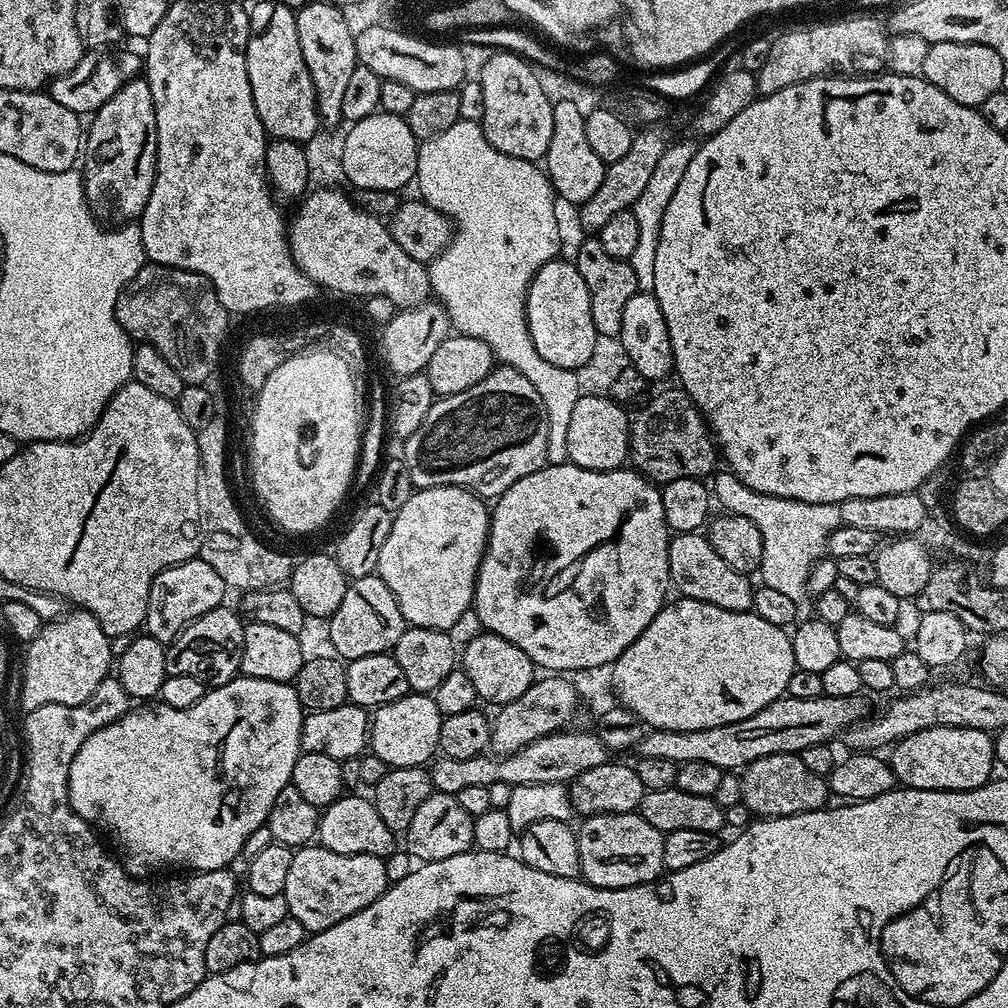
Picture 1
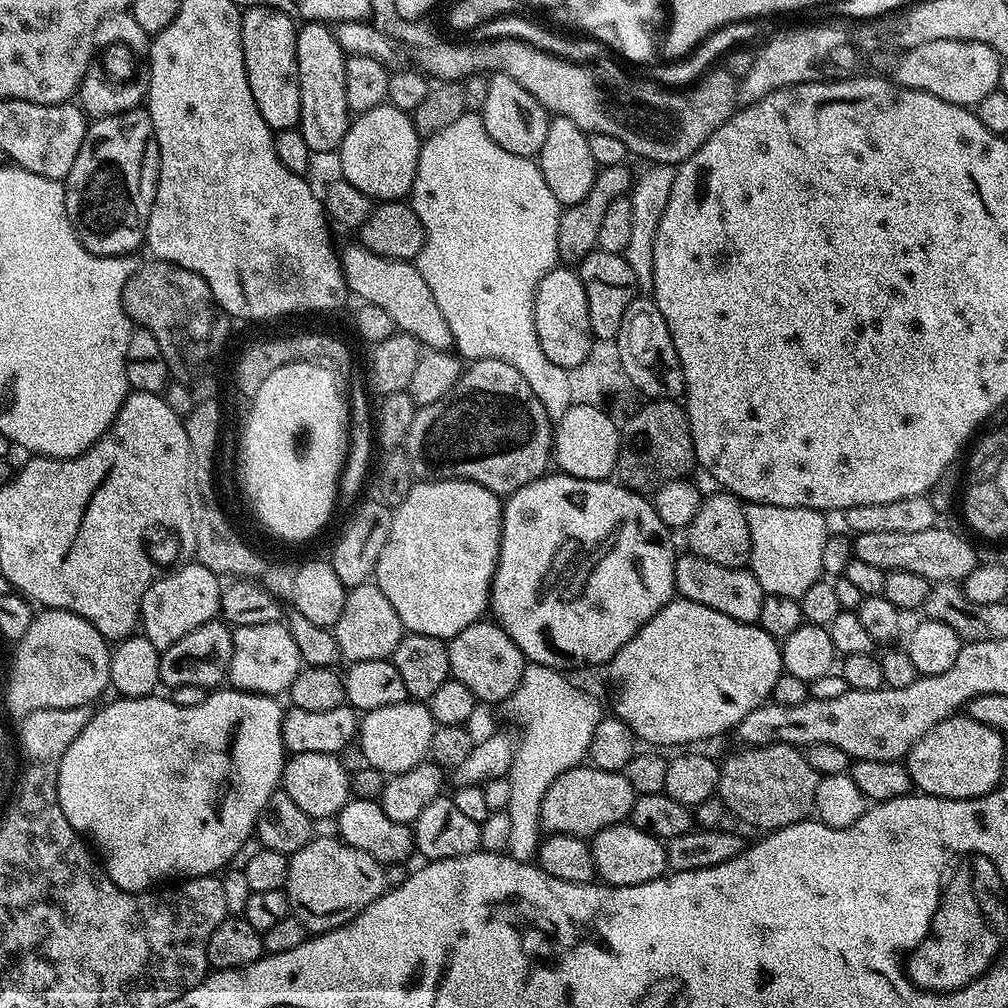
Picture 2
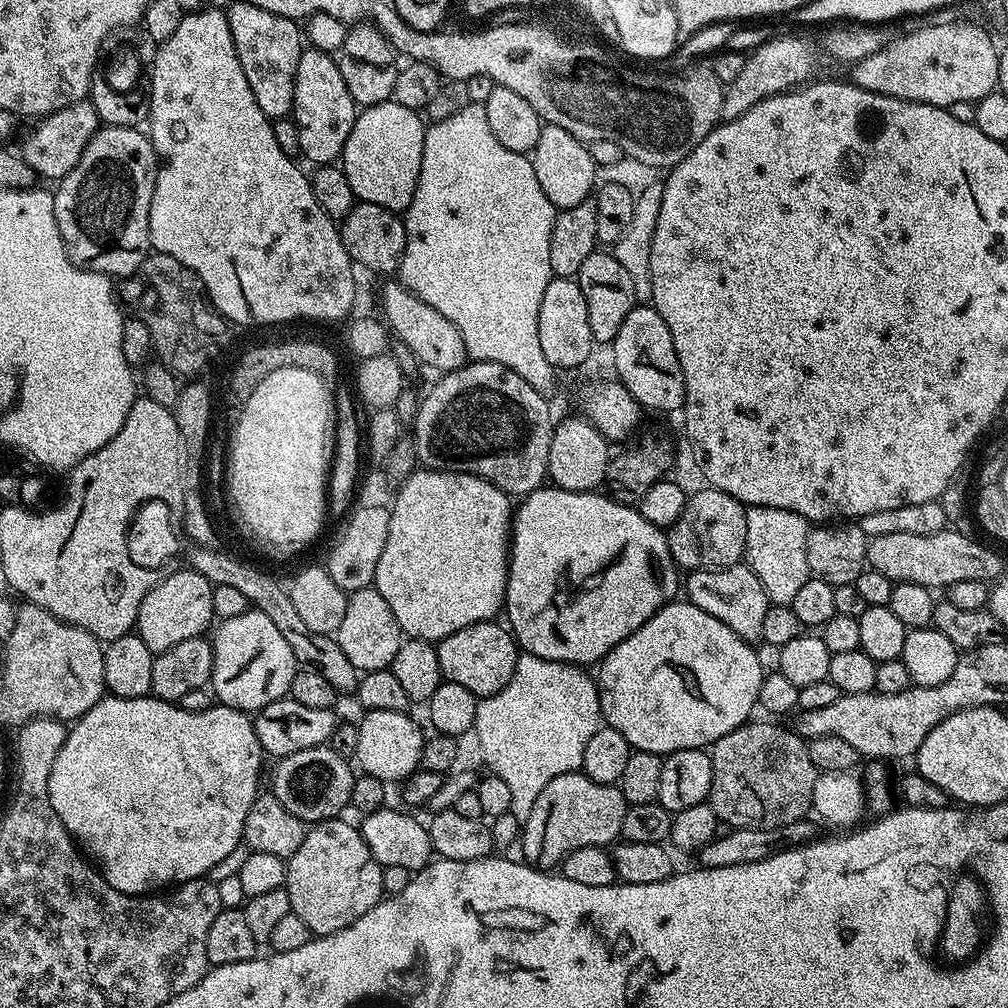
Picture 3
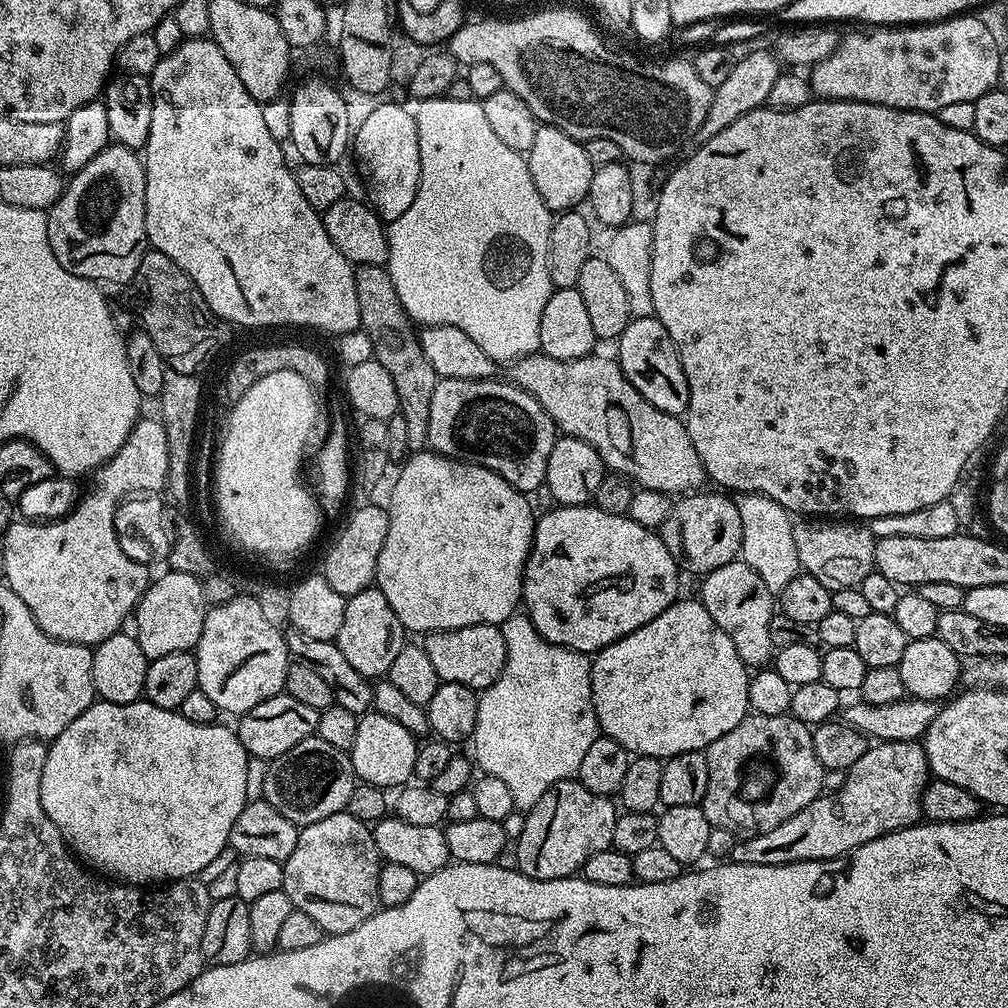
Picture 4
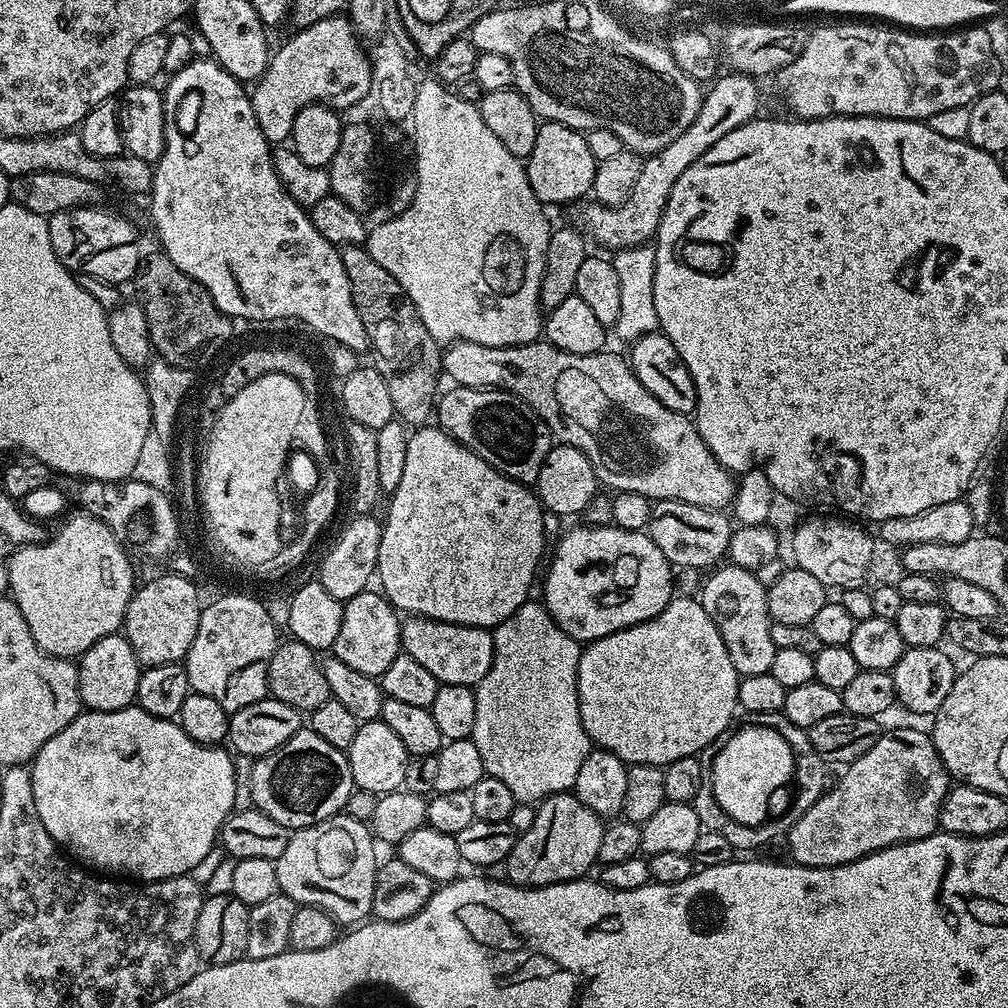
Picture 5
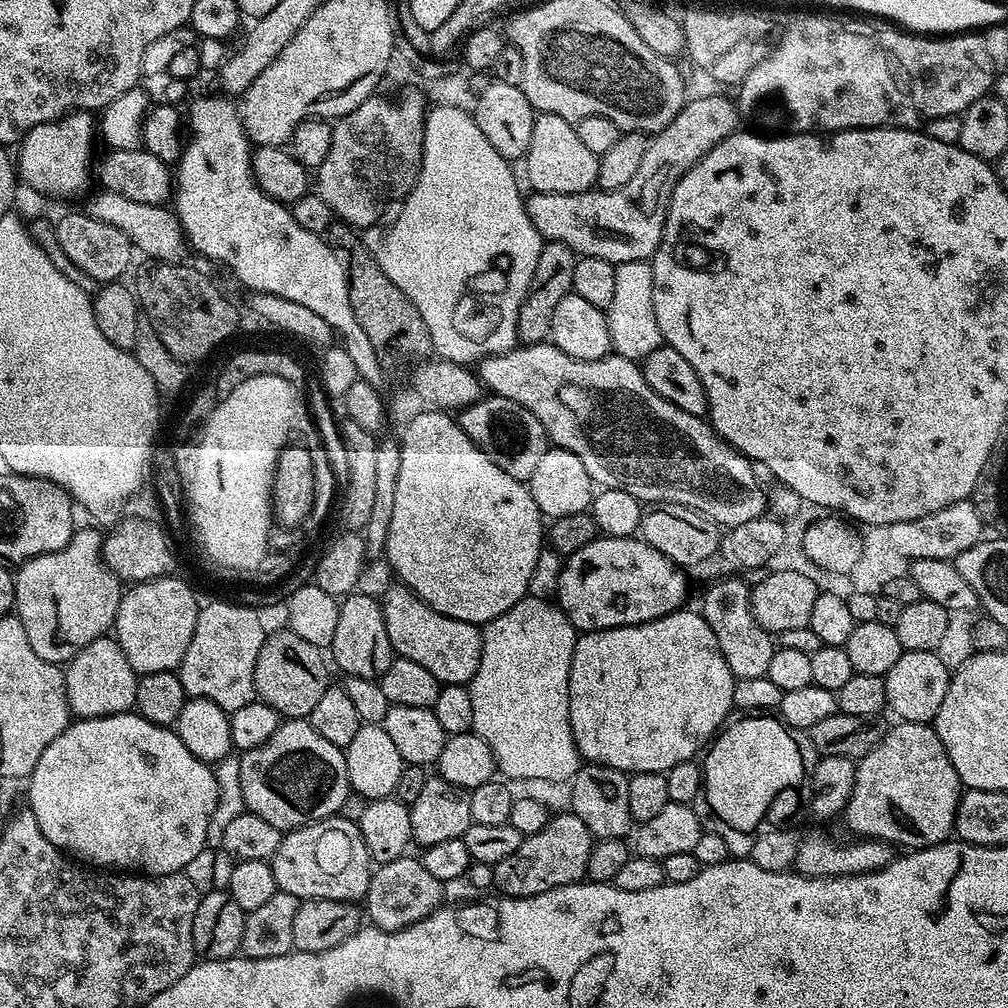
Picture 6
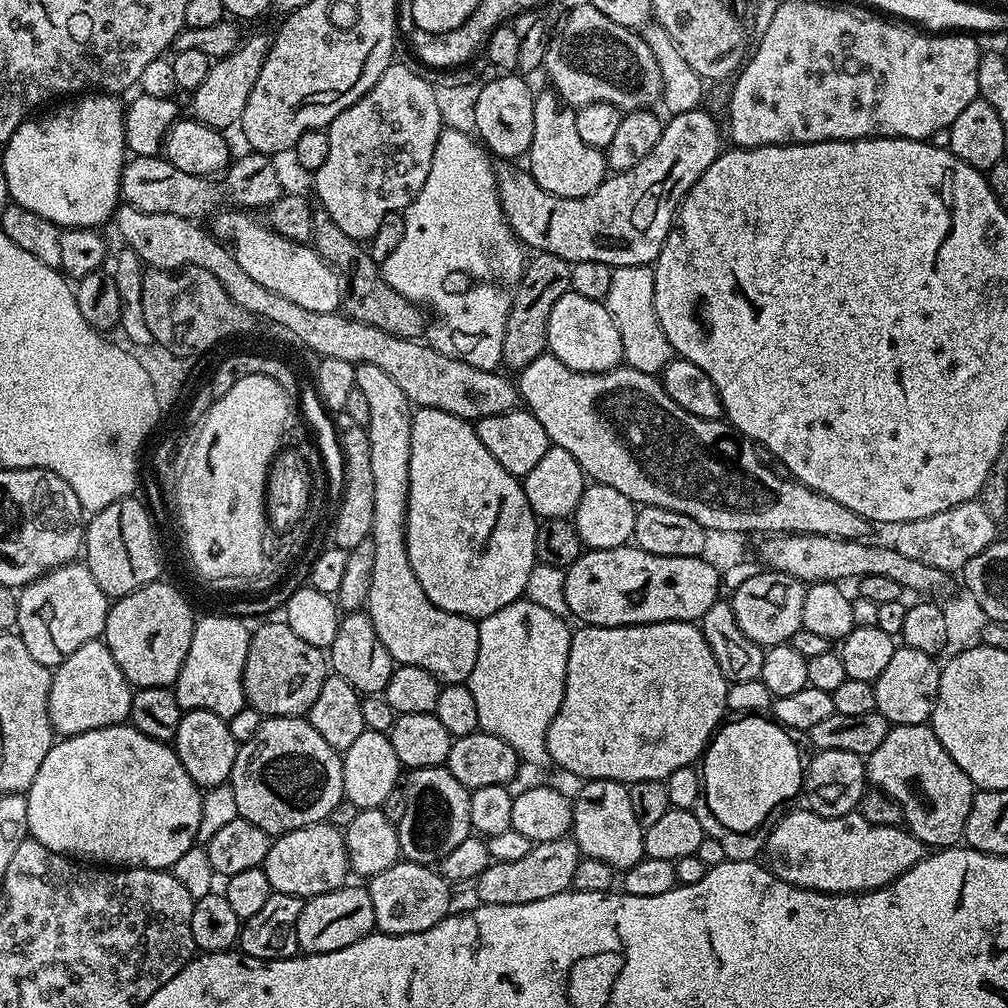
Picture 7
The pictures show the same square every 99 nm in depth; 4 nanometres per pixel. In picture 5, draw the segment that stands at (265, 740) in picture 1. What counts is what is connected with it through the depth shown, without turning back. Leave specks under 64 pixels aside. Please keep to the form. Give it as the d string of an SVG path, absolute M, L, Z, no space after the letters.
M139 706L113 712L84 710L72 719L70 726L54 734L54 738L50 738L50 742L46 742L42 750L38 750L36 759L31 761L34 806L38 810L38 818L42 818L42 826L46 826L52 841L60 845L65 853L75 857L81 865L97 873L115 874L117 877L131 878L136 882L186 876L194 870L194 866L197 866L202 858L206 857L206 854L210 853L212 848L217 847L220 827L228 821L228 817L237 807L236 764L232 759L234 759L233 753L227 747L199 744L197 740L190 738L190 734L186 734L186 730L180 728L175 719L163 720L154 714L146 714L146 710L142 710Z

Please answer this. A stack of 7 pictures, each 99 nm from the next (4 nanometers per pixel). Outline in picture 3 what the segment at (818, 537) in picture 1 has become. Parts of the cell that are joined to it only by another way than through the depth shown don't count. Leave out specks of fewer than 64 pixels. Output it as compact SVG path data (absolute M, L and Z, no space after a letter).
M750 506L746 514L747 567L762 582L769 603L791 605L799 587L804 586L811 575L807 560L807 538L810 531L808 522L797 512L778 507Z

